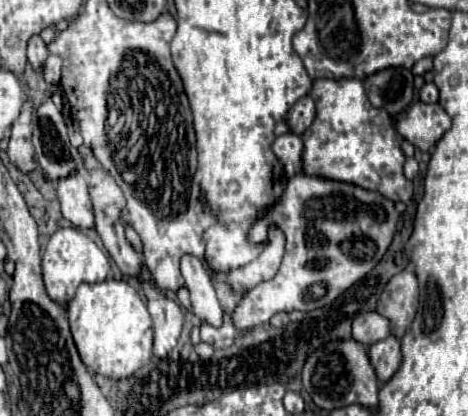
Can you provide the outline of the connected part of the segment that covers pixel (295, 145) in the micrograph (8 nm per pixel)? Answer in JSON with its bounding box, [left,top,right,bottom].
[272,133,302,177]

